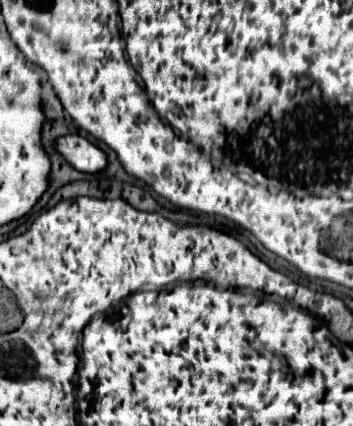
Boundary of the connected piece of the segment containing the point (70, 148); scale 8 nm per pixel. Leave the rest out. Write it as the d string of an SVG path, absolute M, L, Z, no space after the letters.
M78 134L58 138L56 148L80 172L100 174L108 166L106 154L96 144L92 144L90 140L82 138Z

